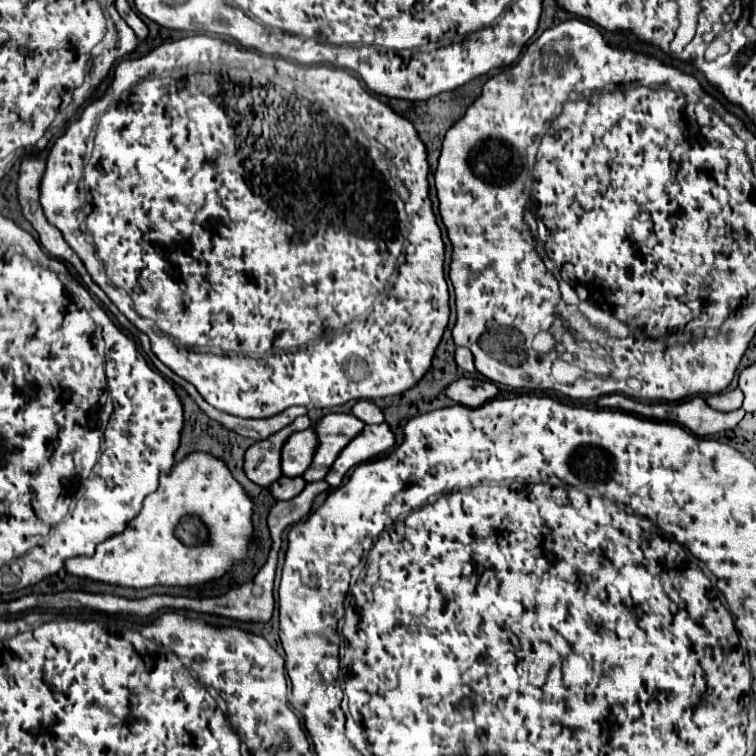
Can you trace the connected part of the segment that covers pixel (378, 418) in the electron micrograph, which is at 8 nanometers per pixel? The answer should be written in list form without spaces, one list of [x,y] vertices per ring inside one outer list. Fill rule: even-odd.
[[[360,400],[360,402],[356,402],[356,404],[352,406],[352,414],[354,414],[358,420],[362,420],[364,424],[382,424],[382,422],[384,422],[382,410],[380,410],[374,402],[370,402],[370,400]]]

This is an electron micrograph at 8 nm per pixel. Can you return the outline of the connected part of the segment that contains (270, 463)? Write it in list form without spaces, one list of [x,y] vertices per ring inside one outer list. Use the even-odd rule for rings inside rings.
[[[308,416],[296,418],[290,426],[282,428],[278,434],[272,434],[270,438],[252,444],[244,454],[244,474],[258,486],[270,486],[274,480],[282,476],[280,470],[280,450],[290,434],[310,428]]]

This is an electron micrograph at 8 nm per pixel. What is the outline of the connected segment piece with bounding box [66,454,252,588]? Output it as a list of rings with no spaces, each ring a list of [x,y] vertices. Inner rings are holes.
[[[190,454],[172,468],[172,474],[160,476],[158,490],[146,496],[140,514],[130,520],[122,534],[98,544],[94,556],[66,560],[66,570],[76,576],[126,588],[150,588],[158,584],[190,586],[216,580],[234,564],[246,560],[250,540],[250,496],[246,496],[222,460],[210,454]],[[186,514],[196,514],[208,526],[208,544],[188,548],[174,536],[174,528]]]

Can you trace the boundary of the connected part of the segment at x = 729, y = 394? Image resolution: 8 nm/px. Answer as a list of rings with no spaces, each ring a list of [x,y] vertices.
[[[730,388],[726,392],[714,394],[706,398],[706,404],[710,404],[710,408],[720,410],[720,412],[730,412],[730,410],[738,410],[742,406],[742,392],[738,388]]]

